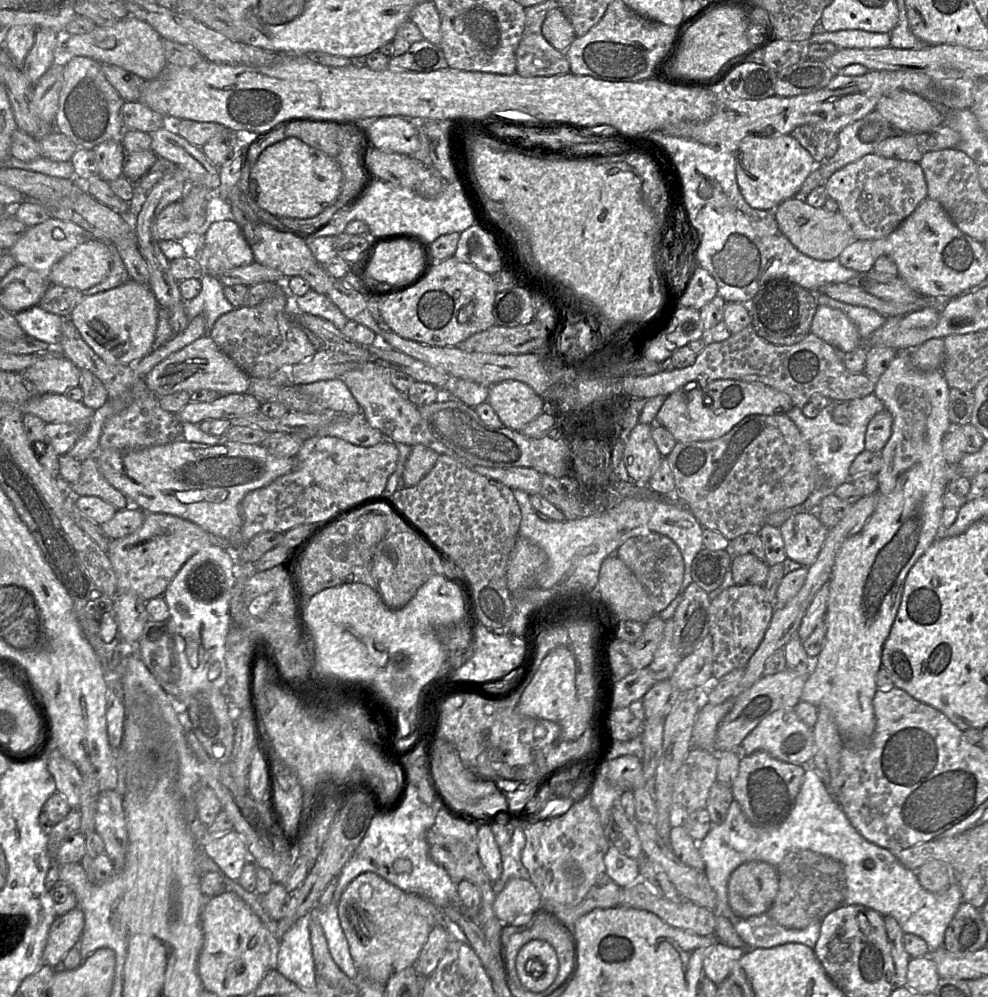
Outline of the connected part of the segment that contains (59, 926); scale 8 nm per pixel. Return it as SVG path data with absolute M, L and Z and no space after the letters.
M79 907L57 916L49 929L42 956L43 965L61 968L66 953L78 946L83 927L84 913Z

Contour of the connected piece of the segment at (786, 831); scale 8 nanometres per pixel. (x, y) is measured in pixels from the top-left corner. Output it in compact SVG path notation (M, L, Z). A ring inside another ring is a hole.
M815 769L805 772L795 805L778 827L753 825L734 799L725 821L713 825L706 837L697 842L708 881L717 895L714 914L730 920L745 944L755 948L801 943L814 949L820 937L822 922L802 930L792 930L777 924L767 913L750 918L738 917L729 905L728 883L736 868L750 861L766 862L777 868L783 858L793 851L811 850L839 861L846 878L843 905L863 905L883 916L893 917L904 933L922 938L930 951L943 946L946 928L962 902L962 893L956 882L952 881L941 894L930 893L920 885L916 872L903 866L889 849L866 840L851 824Z

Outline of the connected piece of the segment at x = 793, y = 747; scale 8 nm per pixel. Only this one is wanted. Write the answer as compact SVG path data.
M779 709L765 717L744 738L741 747L743 755L765 751L778 760L800 765L814 756L813 729L801 721L793 709Z

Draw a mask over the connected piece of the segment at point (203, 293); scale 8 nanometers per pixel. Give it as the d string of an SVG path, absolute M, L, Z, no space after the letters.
M203 273L199 280L200 292L194 298L184 301L184 309L188 321L196 316L204 317L208 324L209 334L215 321L234 307L224 296L224 285L218 278Z

